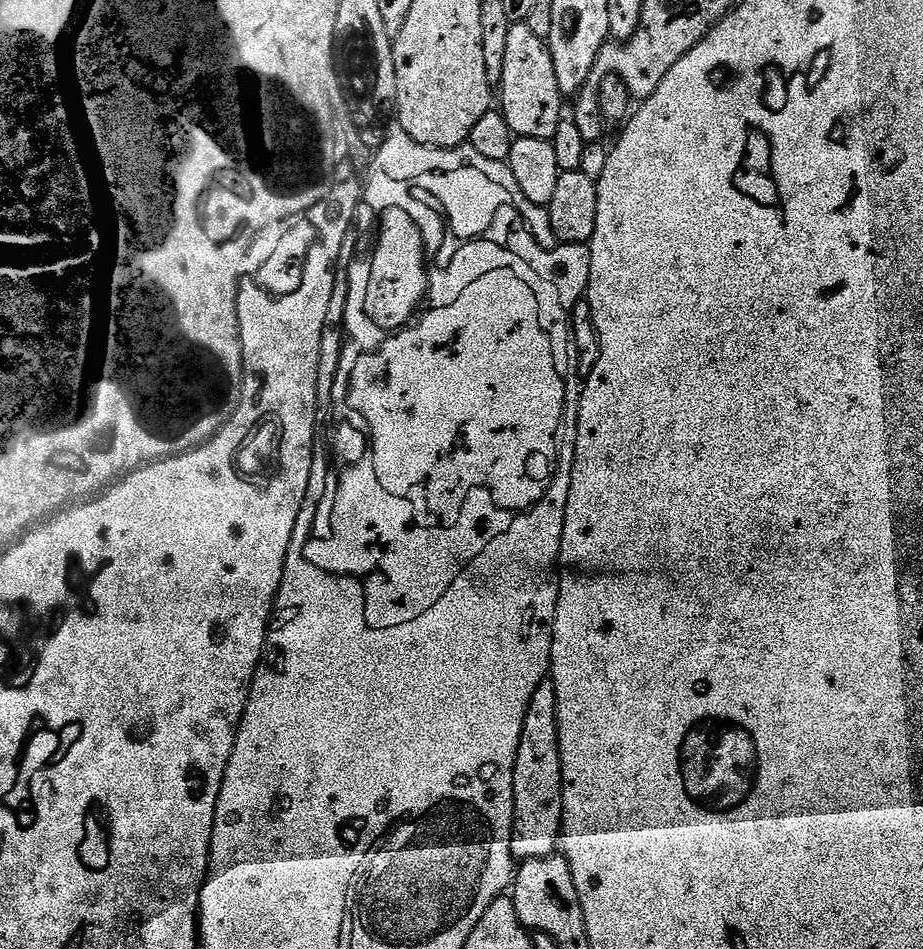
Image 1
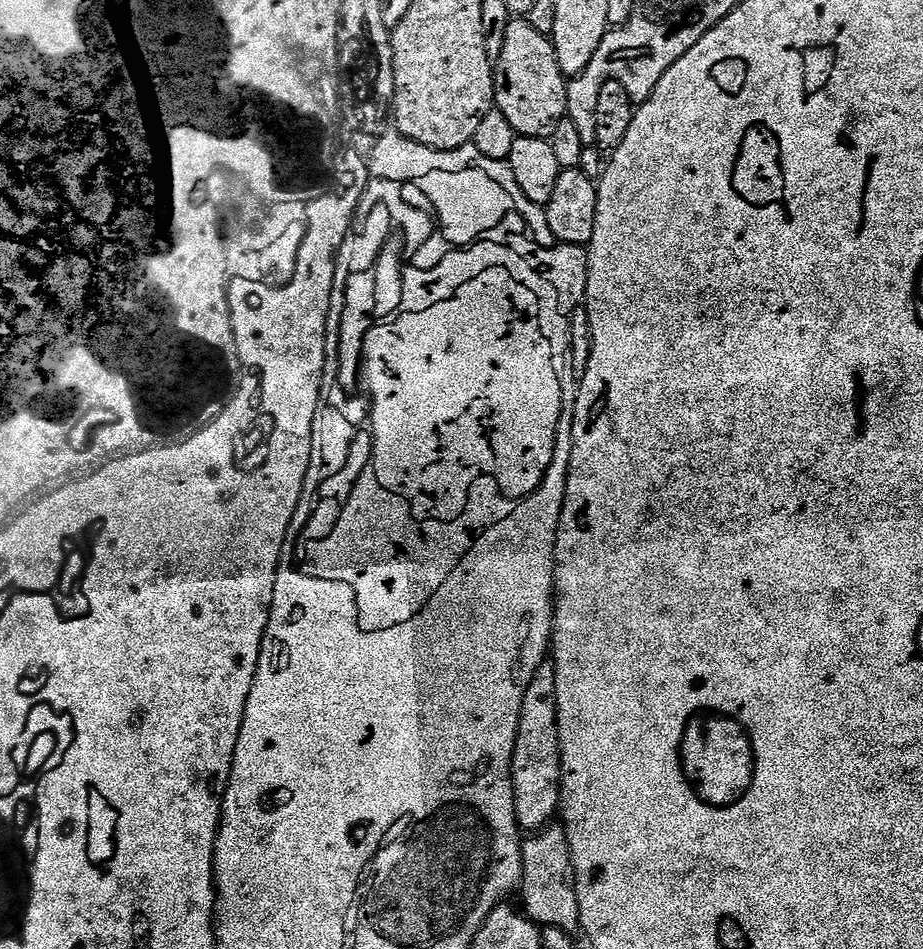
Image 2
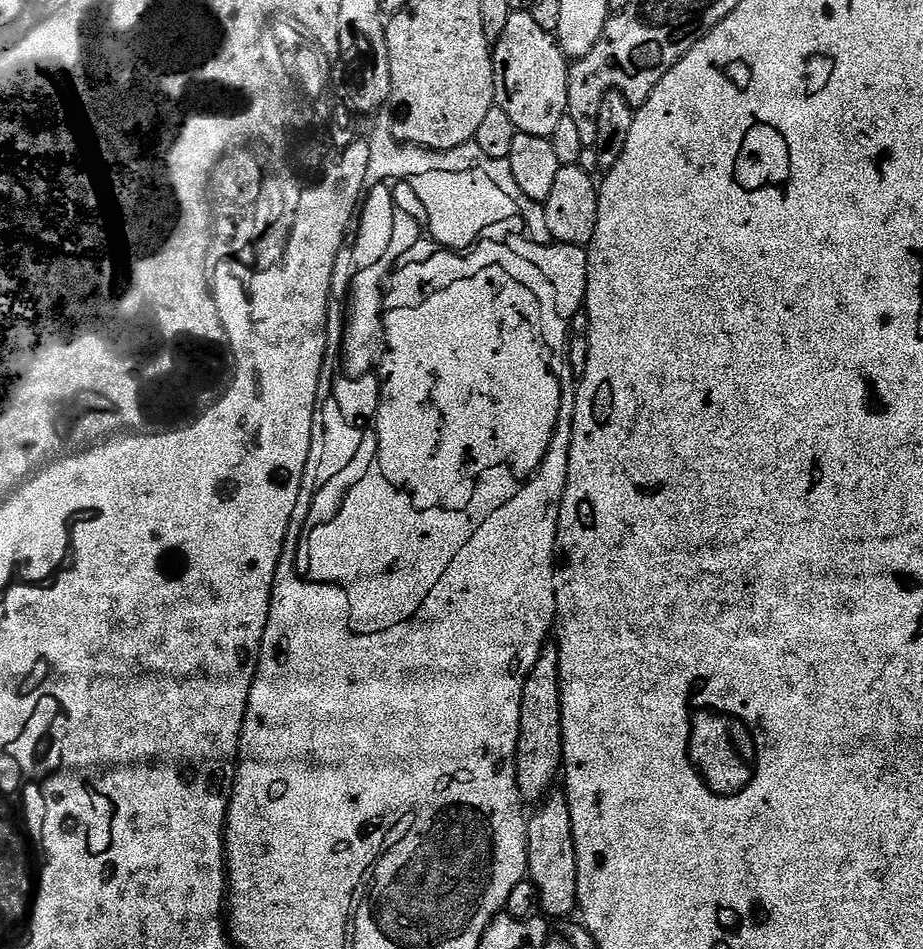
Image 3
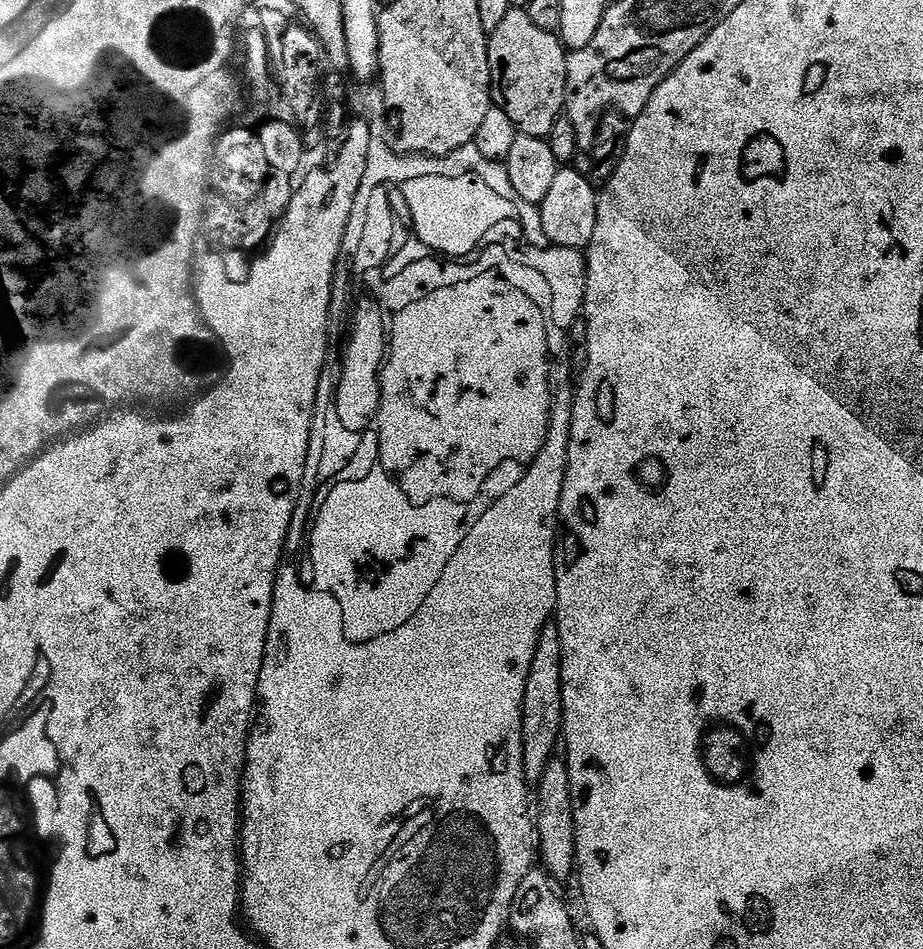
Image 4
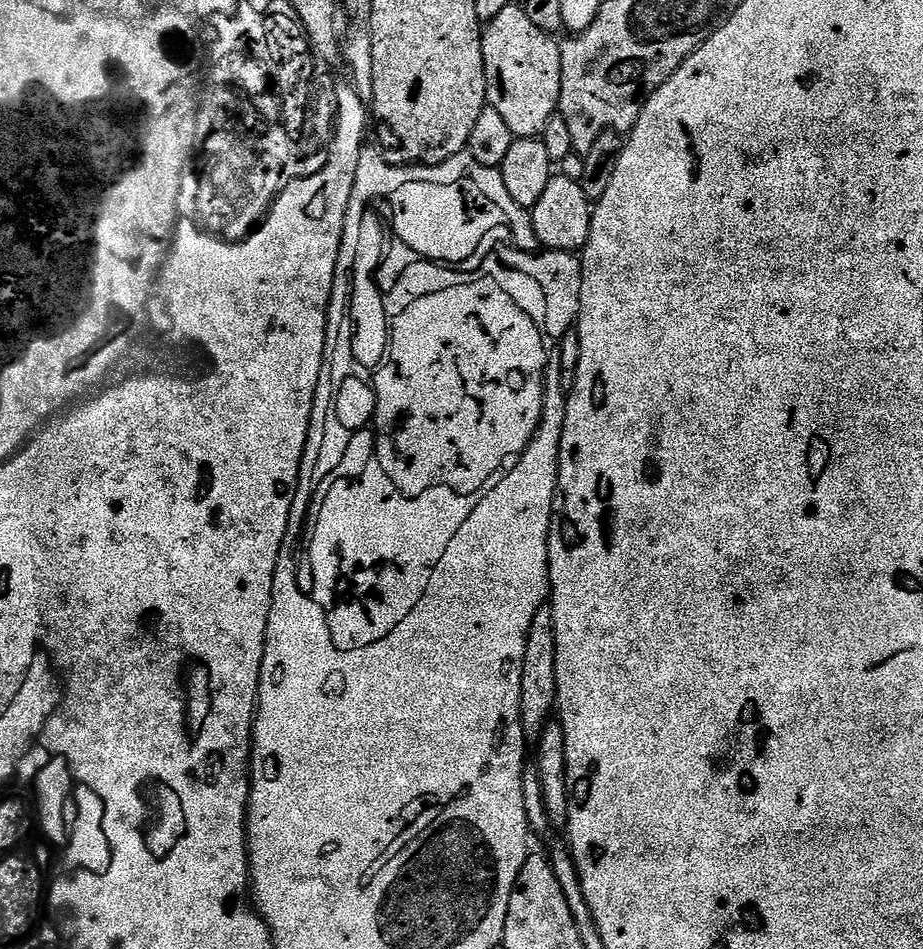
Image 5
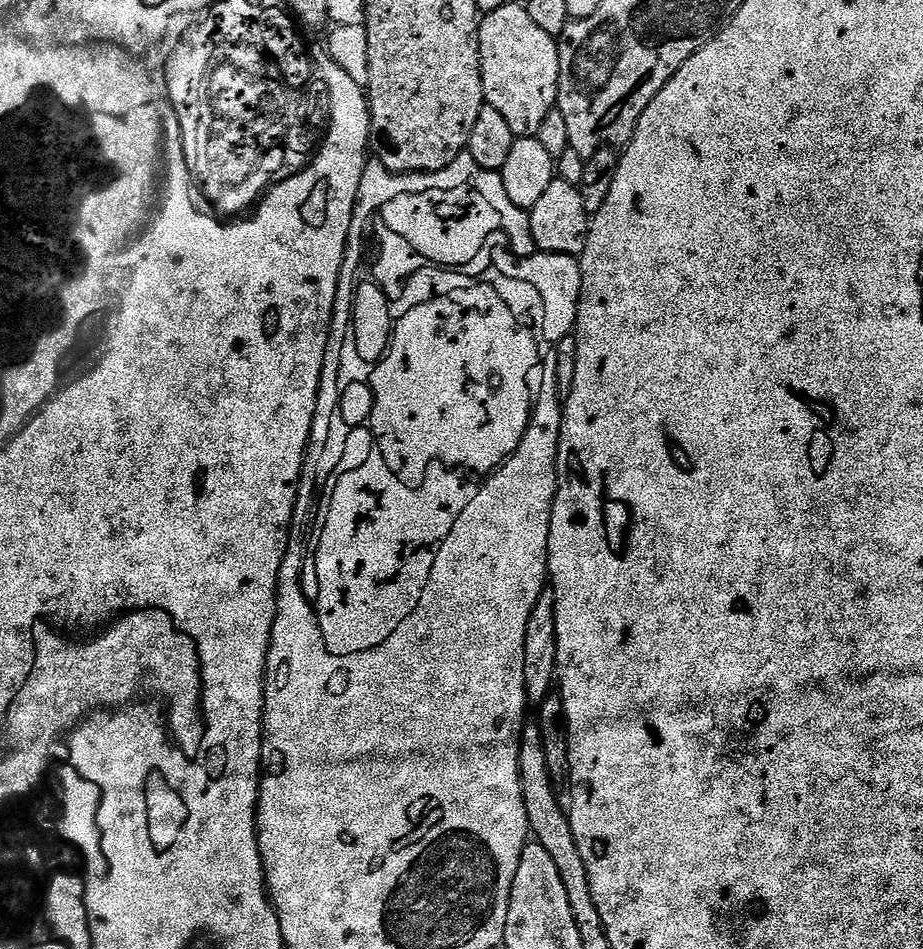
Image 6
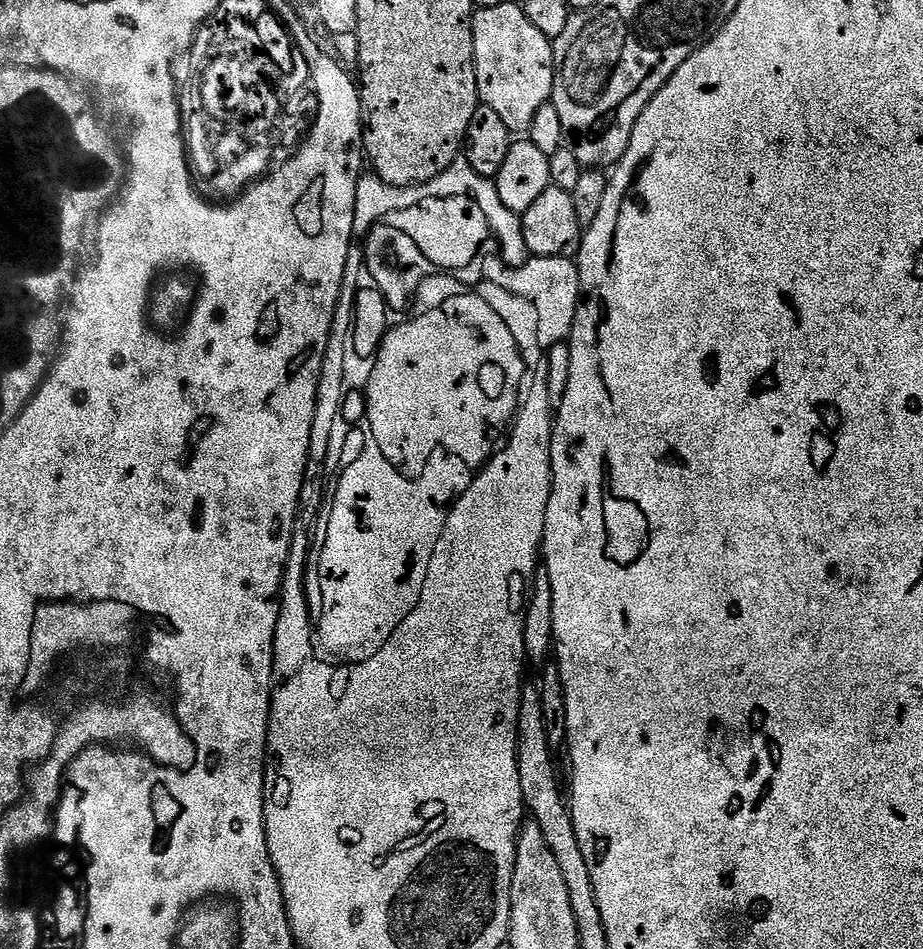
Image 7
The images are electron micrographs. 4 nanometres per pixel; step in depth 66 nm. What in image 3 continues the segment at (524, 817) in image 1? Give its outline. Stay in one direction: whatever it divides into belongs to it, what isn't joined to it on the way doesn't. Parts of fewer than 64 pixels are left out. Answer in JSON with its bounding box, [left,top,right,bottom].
[516,642,564,802]

